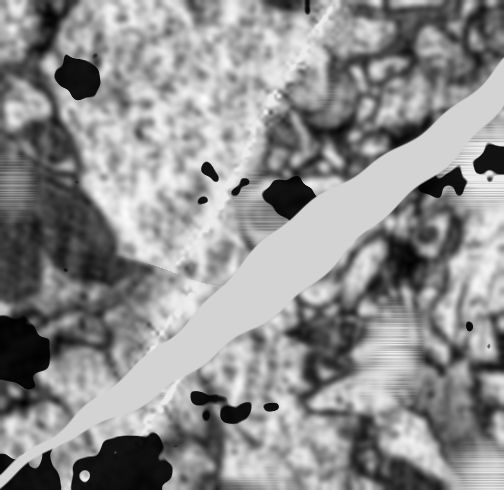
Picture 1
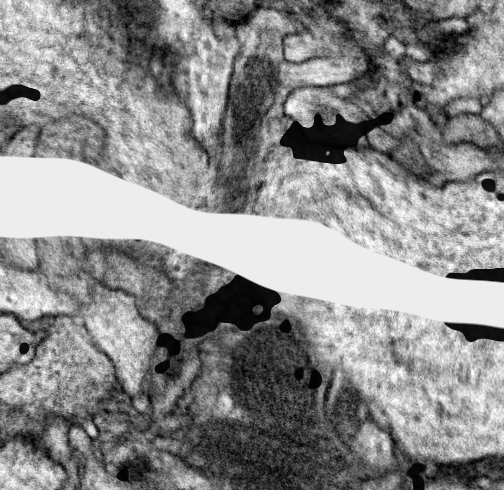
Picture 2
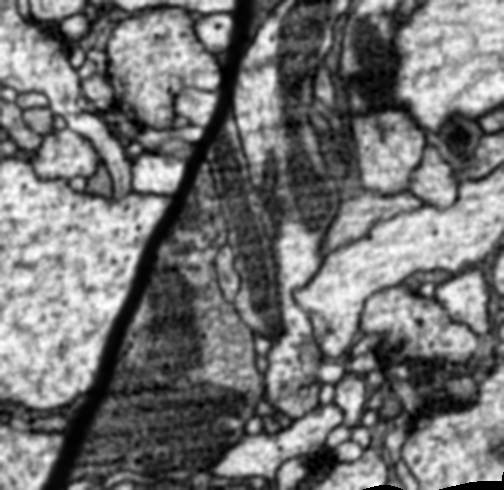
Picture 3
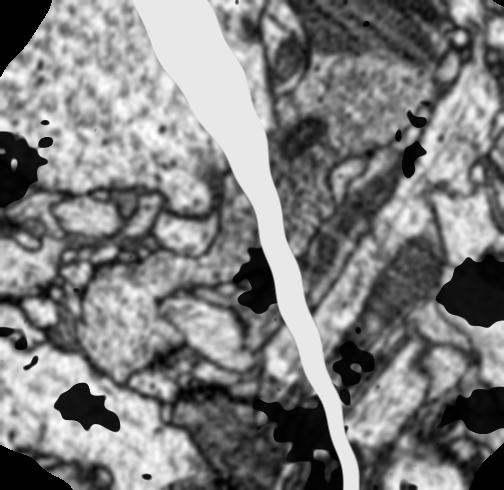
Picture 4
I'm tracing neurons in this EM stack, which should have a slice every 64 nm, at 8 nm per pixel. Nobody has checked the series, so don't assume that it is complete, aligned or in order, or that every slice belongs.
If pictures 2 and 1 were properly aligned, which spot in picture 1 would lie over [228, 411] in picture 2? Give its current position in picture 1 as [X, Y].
[47, 270]

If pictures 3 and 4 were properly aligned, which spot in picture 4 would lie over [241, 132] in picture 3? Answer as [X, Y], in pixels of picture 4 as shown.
[323, 305]

